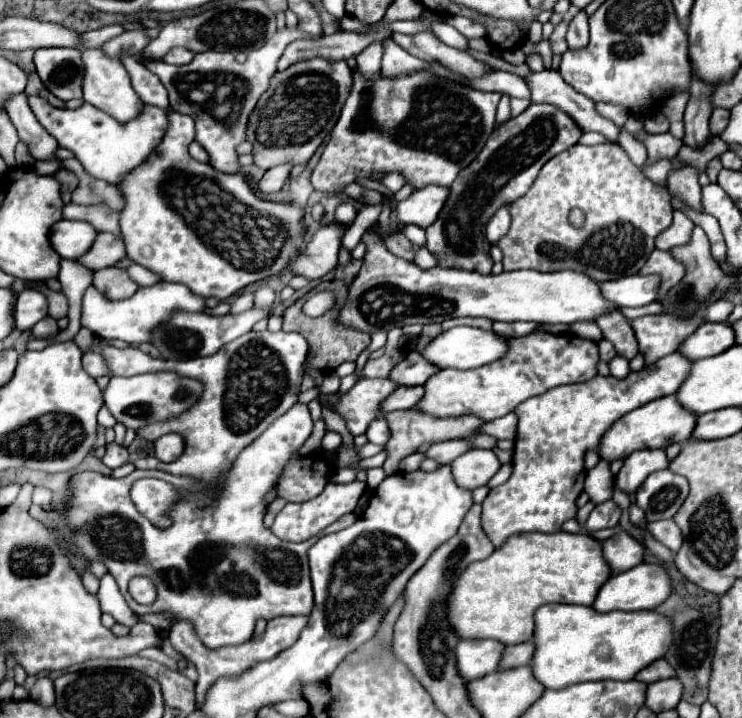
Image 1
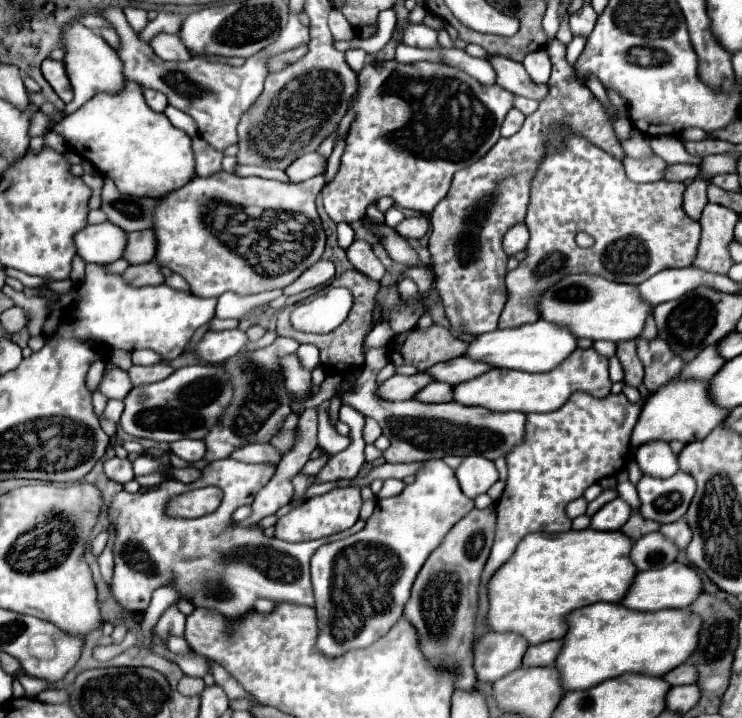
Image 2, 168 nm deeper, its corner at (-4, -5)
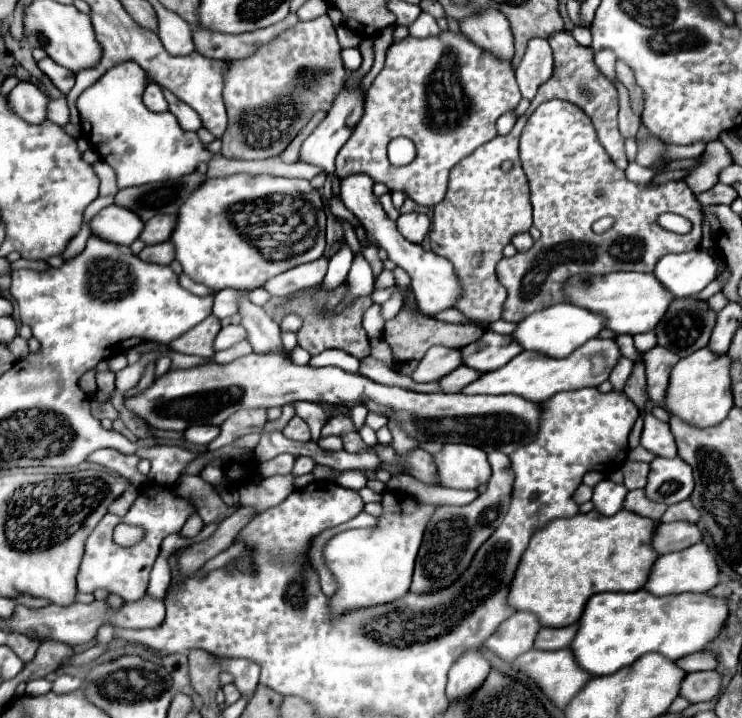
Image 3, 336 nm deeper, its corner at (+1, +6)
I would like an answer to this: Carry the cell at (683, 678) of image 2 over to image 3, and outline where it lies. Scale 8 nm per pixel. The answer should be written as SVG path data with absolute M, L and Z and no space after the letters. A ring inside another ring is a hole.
M698 651L692 655L686 655L682 659L676 661L680 669L684 669L686 673L694 673L694 671L712 671L718 665L718 655L714 651Z

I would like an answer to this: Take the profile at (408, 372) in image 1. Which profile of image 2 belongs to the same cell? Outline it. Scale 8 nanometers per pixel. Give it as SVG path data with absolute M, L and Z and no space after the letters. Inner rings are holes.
M459 356L447 362L439 362L431 368L427 368L425 372L435 380L435 382L447 382L451 386L463 382L463 380L471 380L473 376L479 376L483 372L487 372L491 368L487 368L485 364L475 364L475 360L467 360L467 356Z

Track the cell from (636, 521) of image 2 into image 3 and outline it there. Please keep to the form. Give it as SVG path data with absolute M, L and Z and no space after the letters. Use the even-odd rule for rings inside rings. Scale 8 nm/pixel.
M634 489L634 491L628 491L626 499L624 499L624 509L628 511L634 511L642 517L648 517L648 519L654 519L654 521L660 521L662 513L668 509L666 505L662 503L654 503L654 501L648 501L644 497L644 489Z

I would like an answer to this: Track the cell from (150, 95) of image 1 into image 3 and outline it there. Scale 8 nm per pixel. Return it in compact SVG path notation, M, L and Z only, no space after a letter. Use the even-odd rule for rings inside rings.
M150 83L146 87L146 91L144 91L144 105L150 111L154 111L154 113L168 111L168 103L166 103L166 99L164 99L164 95L162 95L162 91L160 91L160 87L156 83Z

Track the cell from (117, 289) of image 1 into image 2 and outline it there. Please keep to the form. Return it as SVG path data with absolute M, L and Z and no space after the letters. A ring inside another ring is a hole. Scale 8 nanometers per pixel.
M147 262L147 264L139 264L139 266L129 266L123 274L123 280L135 288L141 286L157 286L163 284L163 274L159 272L159 266L155 262Z

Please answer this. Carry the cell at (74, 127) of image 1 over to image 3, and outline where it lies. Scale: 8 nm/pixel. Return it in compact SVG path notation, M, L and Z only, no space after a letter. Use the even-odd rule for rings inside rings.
M122 61L86 89L76 103L84 137L92 137L92 147L114 167L120 189L178 179L192 173L198 163L208 163L212 157L198 135L184 131L172 113L150 113L142 103L144 89L146 73L142 67L134 61Z

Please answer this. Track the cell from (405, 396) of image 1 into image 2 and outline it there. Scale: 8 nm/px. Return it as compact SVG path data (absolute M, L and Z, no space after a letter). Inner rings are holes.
M431 382L415 394L415 400L427 402L427 404L431 404L431 402L451 402L451 388L453 386L443 384L443 382Z

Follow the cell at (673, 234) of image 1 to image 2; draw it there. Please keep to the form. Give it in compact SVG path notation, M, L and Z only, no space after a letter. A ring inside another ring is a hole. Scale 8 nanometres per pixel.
M697 176L683 194L683 210L691 220L699 220L703 206L707 204L707 184L709 180L705 180L703 176Z

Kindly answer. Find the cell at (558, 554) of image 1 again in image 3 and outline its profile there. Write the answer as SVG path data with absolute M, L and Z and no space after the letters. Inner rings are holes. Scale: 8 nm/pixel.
M596 509L586 515L576 515L570 519L554 519L544 529L536 531L530 539L526 553L522 555L518 573L512 581L508 603L518 611L536 613L544 627L566 627L580 619L586 601L602 591L638 591L646 585L650 569L654 561L660 557L654 547L652 539L656 533L658 521L640 517L632 511L620 509L612 517L600 515Z

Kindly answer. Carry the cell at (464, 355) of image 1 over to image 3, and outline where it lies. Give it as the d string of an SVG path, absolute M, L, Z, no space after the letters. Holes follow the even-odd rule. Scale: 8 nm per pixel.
M562 303L562 305L542 309L526 317L522 323L516 323L514 339L518 339L526 351L540 351L550 357L568 357L572 351L582 347L586 341L596 339L602 329L606 329L606 323L600 313L592 313L588 309Z

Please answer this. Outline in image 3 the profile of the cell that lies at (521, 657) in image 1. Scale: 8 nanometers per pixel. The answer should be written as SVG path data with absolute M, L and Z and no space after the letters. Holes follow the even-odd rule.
M578 623L570 625L570 627L542 627L538 637L536 637L536 643L534 647L536 649L544 649L544 651L556 651L556 649L566 649L570 647L572 639L576 637L576 631L578 631Z

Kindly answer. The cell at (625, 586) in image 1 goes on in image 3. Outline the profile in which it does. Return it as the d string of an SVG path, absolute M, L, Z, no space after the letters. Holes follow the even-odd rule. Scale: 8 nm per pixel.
M698 543L698 545L692 545L690 549L662 555L654 563L654 569L644 589L648 589L654 595L672 595L672 593L686 593L686 591L706 593L714 585L718 585L718 577L720 577L720 567L716 563L714 553L706 543Z

